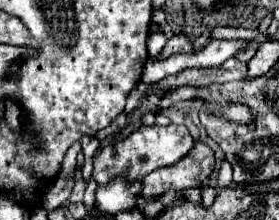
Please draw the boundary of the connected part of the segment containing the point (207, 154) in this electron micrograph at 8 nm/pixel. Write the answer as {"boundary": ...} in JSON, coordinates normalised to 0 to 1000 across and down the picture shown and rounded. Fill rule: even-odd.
{"boundary":[[[703,645],[703,664],[645,736],[595,764],[566,764],[545,791],[516,800],[509,882],[516,900],[545,900],[602,864],[731,845],[760,773],[767,773],[767,691],[738,655]]]}

